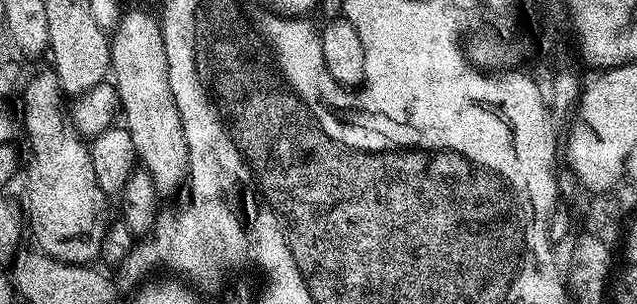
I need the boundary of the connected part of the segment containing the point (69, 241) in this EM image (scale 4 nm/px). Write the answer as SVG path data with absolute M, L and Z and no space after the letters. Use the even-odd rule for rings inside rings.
M52 71L46 73L37 73L25 85L25 115L23 114L23 133L29 136L29 145L33 148L33 158L29 161L29 174L25 177L25 199L29 203L27 205L27 225L33 228L33 237L37 240L36 248L44 253L46 257L54 257L56 261L62 261L68 265L87 265L96 262L101 256L101 248L103 247L104 237L111 226L111 218L109 219L109 201L110 194L103 191L103 187L99 187L99 179L95 179L95 163L90 146L86 144L80 133L73 128L72 124L67 120L67 113L61 110L61 97L63 98L63 90L57 74Z

